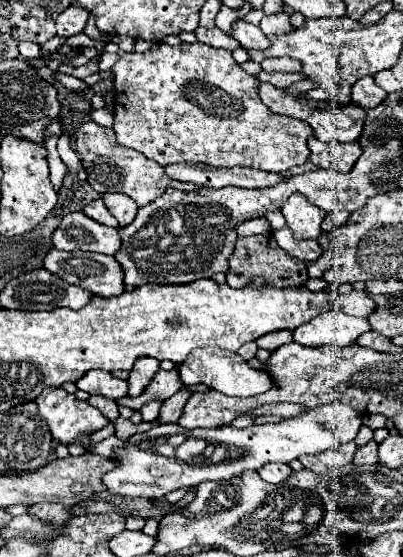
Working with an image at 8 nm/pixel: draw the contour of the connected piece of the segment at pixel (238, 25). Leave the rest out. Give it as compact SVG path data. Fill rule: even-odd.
M242 17L236 19L232 23L232 37L242 45L242 47L248 47L248 49L266 49L270 45L268 37L262 35L260 27L244 21Z

